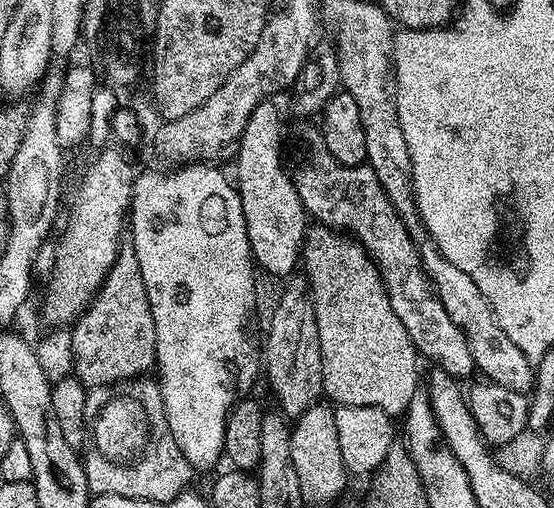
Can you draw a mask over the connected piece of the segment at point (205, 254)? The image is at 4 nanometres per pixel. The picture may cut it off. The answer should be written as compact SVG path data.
M194 162L184 166L174 167L169 172L145 172L136 177L133 182L133 202L127 217L128 227L133 228L131 246L139 258L139 268L143 270L143 286L147 286L147 302L151 302L151 314L155 318L155 338L157 339L156 375L159 377L161 397L167 414L167 424L179 450L187 458L194 469L209 468L218 459L222 459L225 450L225 427L229 412L237 403L239 397L257 380L259 374L259 336L253 333L253 311L257 308L257 274L252 246L248 240L248 226L244 218L240 194L234 181L229 180L220 172L220 167L209 162Z

